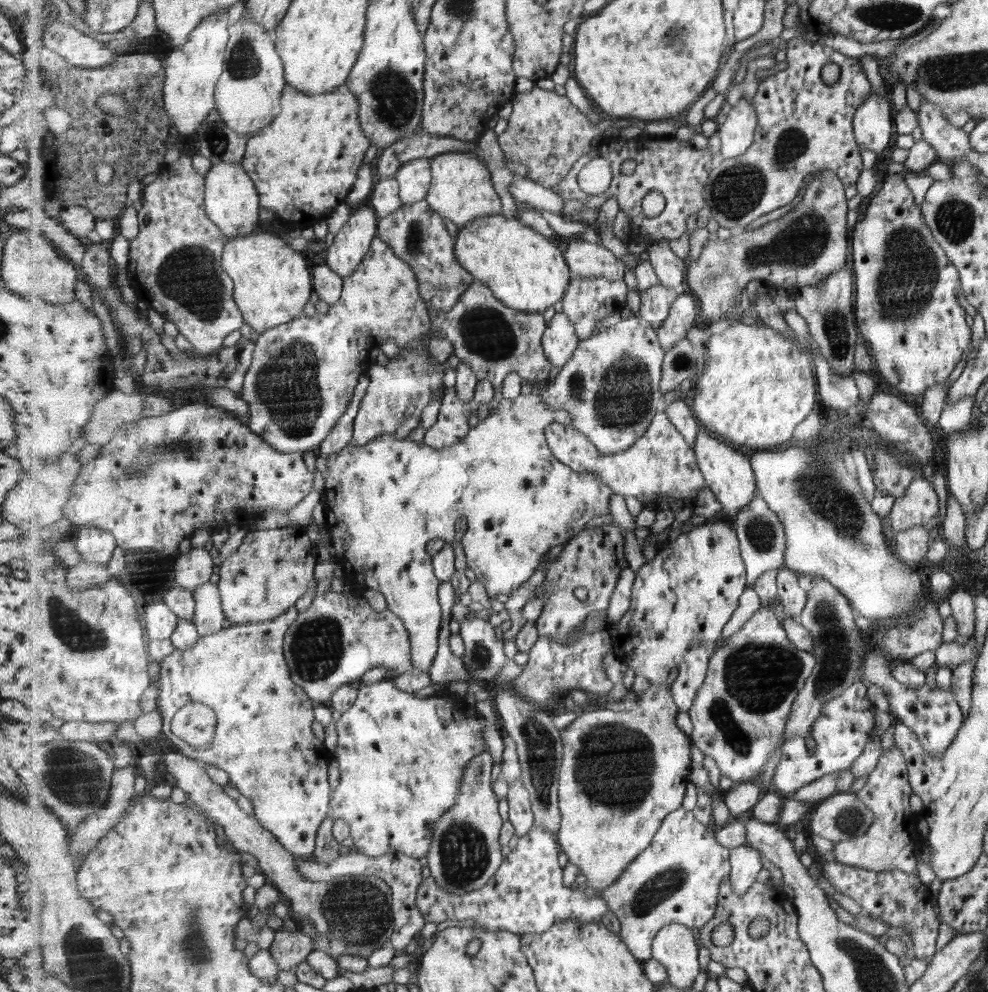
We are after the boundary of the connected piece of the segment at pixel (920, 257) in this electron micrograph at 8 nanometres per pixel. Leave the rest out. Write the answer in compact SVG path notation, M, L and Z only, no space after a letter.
M903 174L888 175L885 178L881 188L870 200L866 208L864 219L856 223L853 231L853 254L851 255L853 262L853 270L855 270L855 282L857 282L857 299L854 306L857 306L856 321L858 328L861 330L861 337L869 345L869 353L871 355L871 365L873 367L874 377L882 385L891 385L897 392L909 394L909 396L917 396L923 394L927 388L942 384L943 380L951 374L953 366L959 362L963 348L967 347L969 339L969 328L967 324L963 324L963 308L959 308L957 298L955 298L955 286L957 286L957 272L955 266L949 262L944 250L941 250L940 244L933 238L933 234L929 232L928 226L925 226L925 220L921 216L920 206L913 202L911 192L903 182Z

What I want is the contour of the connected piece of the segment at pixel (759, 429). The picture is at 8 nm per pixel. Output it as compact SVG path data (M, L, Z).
M734 319L731 326L726 331L723 331L721 334L711 336L705 346L705 350L705 359L702 367L703 371L693 379L692 387L692 392L694 392L694 396L692 398L692 409L699 420L700 426L703 429L709 430L713 436L716 436L717 438L720 438L736 447L745 446L747 448L755 448L755 450L767 451L767 448L773 448L773 446L777 446L777 444L789 444L789 442L793 442L793 432L795 432L797 424L801 424L801 422L809 416L809 412L815 408L817 392L819 392L818 382L815 376L814 358L809 352L809 349L805 348L799 340L789 341L782 335L779 335L775 330L768 328L766 325L757 326L749 319Z

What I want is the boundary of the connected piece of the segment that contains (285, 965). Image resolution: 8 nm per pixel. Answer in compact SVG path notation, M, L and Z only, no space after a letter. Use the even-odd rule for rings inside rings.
M296 926L283 931L277 931L275 939L269 948L273 958L277 960L281 970L291 970L293 966L307 961L308 956L315 950L315 940L311 936L301 934Z

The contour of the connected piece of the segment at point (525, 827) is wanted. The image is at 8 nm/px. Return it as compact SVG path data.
M522 782L508 784L506 794L509 807L507 818L516 829L516 839L529 834L534 828L534 815L529 792Z

